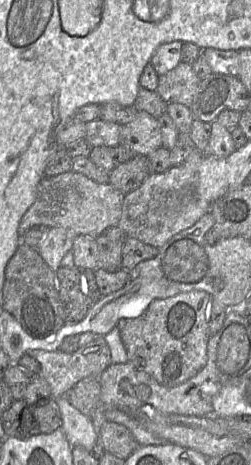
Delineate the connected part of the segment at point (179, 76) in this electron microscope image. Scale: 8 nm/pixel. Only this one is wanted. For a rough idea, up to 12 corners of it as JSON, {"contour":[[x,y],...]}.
{"contour":[[180,62],[158,77],[156,92],[166,103],[190,107],[200,79]]}

